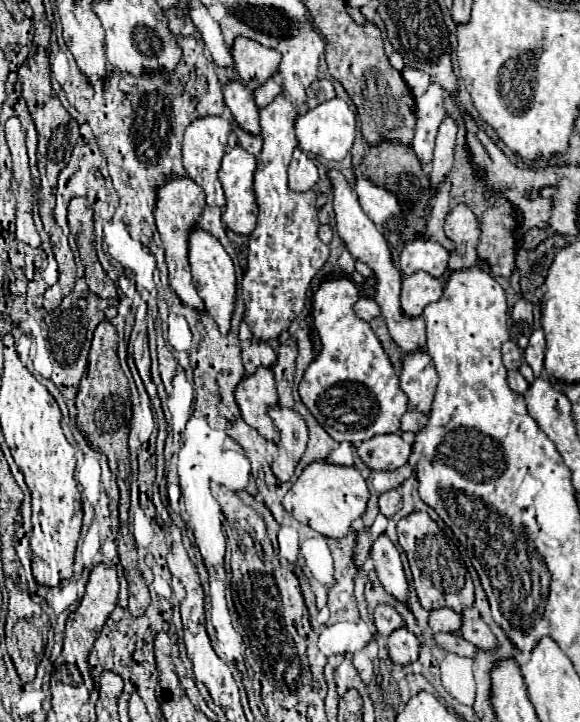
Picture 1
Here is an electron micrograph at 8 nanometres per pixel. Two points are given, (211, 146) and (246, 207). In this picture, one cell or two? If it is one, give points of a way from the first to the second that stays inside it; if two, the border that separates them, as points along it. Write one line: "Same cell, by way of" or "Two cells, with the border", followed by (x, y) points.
Two cells, with the border (222, 208), (225, 206), (226, 200), (218, 177), (218, 171), (220, 170), (223, 156), (228, 149)

